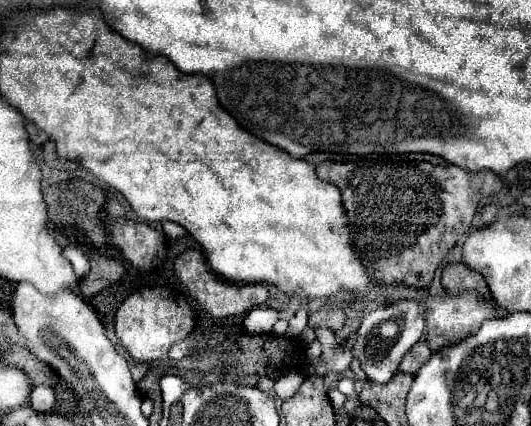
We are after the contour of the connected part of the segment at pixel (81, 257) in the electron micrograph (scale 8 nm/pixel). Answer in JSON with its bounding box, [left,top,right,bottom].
[63,248,91,280]

